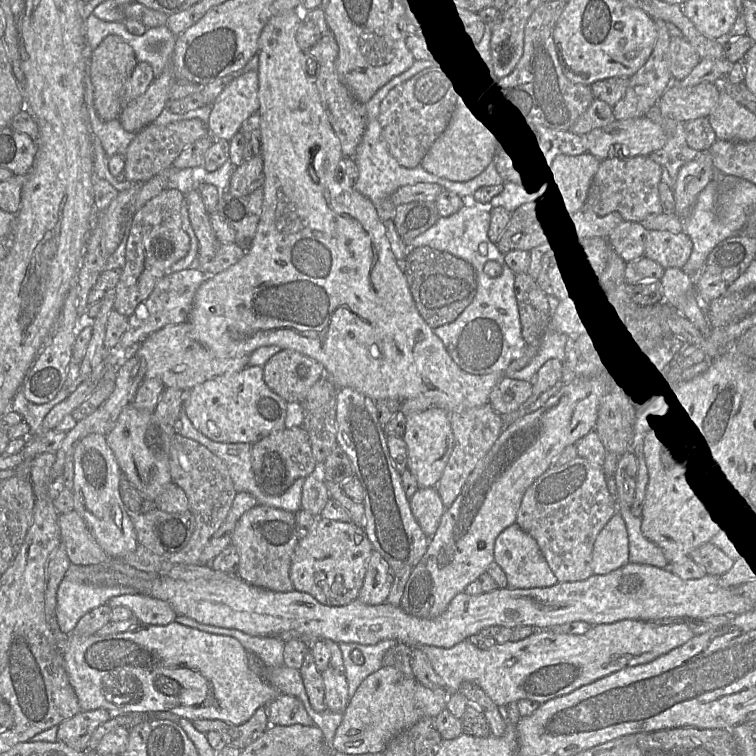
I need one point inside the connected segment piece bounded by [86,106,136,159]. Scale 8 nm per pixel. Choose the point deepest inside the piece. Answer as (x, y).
(114, 138)

